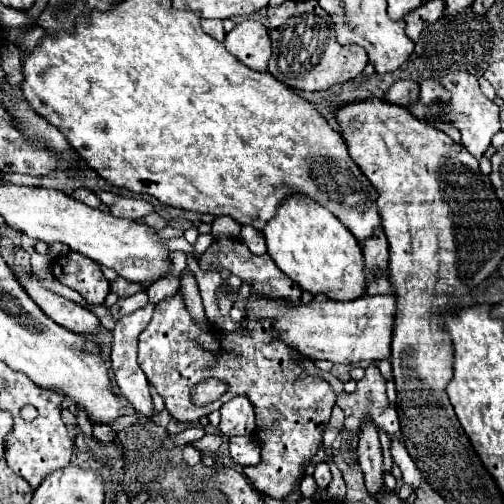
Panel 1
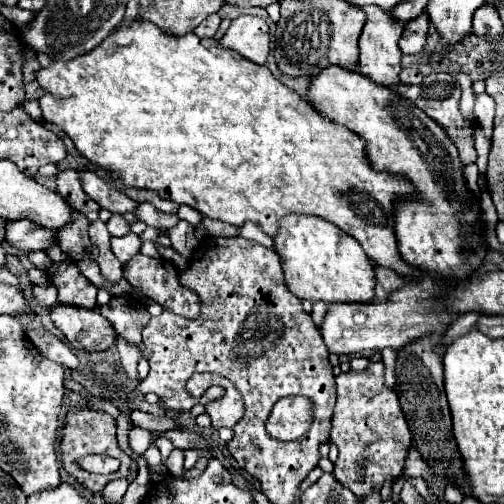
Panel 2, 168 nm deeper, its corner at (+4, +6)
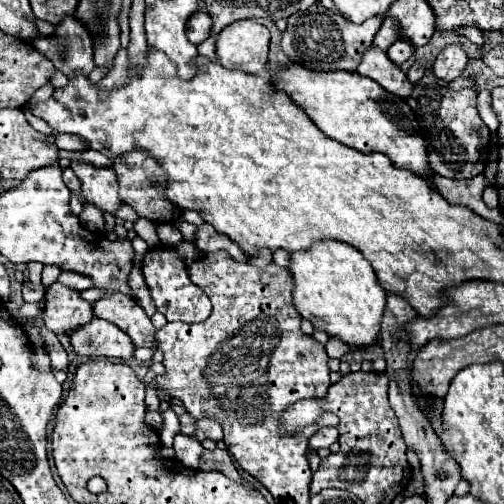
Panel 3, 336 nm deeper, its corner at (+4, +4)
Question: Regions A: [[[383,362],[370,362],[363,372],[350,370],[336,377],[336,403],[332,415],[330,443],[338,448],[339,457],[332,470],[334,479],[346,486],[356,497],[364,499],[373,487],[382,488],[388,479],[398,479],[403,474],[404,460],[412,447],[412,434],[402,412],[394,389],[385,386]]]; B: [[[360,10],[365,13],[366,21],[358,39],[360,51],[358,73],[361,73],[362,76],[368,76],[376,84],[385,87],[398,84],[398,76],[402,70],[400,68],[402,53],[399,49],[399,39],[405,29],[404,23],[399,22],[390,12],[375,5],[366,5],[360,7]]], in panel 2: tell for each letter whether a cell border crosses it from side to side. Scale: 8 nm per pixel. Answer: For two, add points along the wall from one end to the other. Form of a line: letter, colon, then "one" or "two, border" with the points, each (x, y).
A: one
B: one

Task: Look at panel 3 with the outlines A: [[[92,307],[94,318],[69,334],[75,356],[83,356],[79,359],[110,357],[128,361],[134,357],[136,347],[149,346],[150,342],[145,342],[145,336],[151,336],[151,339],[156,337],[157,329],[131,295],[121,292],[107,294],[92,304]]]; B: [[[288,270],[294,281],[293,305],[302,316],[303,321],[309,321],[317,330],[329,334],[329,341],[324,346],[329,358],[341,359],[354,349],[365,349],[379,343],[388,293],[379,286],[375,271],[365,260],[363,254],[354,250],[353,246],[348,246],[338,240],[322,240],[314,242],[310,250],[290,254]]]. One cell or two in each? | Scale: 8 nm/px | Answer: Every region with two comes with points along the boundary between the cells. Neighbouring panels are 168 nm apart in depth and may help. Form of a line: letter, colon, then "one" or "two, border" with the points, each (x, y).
A: two, border (94, 317), (114, 323), (131, 338), (131, 341), (136, 346)
B: two, border (330, 337), (334, 336), (354, 348)

